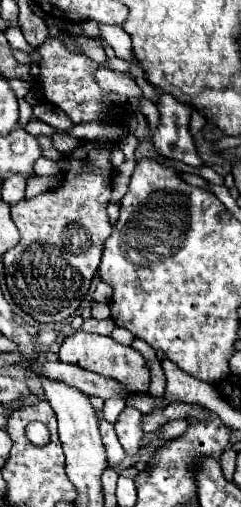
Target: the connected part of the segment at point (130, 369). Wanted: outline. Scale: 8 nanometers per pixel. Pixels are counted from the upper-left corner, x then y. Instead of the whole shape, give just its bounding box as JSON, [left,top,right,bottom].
[59,330,151,394]

